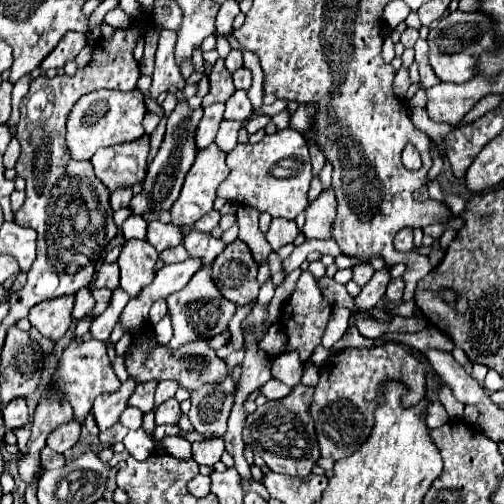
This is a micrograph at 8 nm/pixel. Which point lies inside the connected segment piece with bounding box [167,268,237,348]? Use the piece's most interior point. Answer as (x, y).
(197, 311)

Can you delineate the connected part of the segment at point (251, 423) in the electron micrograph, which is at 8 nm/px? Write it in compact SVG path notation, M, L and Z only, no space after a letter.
M297 384L283 400L269 400L263 406L257 406L257 410L247 416L243 428L243 442L253 450L255 456L265 460L269 470L289 476L311 474L311 468L319 460L319 446L309 414L311 398L313 388Z

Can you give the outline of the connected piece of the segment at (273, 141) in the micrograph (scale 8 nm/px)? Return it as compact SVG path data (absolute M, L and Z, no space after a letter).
M293 128L265 134L257 144L237 144L227 154L227 166L231 172L217 190L217 196L223 200L255 206L261 212L269 212L273 218L281 216L287 220L295 220L295 216L309 204L307 192L313 176L309 146L305 136Z

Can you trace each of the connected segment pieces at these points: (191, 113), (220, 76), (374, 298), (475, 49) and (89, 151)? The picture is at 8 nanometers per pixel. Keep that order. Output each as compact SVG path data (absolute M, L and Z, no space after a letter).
M183 100L175 106L175 110L171 112L171 116L167 118L167 132L165 138L159 146L159 152L155 154L153 162L149 164L147 170L147 178L143 182L143 192L133 196L131 200L131 208L133 214L143 214L143 212L159 212L159 210L169 210L171 204L177 200L185 174L189 172L195 156L197 156L197 148L195 148L195 128L199 126L199 120L203 116L203 108L189 108L189 104Z
M219 58L213 68L209 70L209 82L211 82L211 90L209 94L203 98L203 108L215 104L215 102L227 102L231 98L231 94L235 92L233 86L233 76L227 72L223 58Z
M387 268L375 272L375 276L371 278L371 282L361 288L359 296L353 298L353 300L355 300L355 306L357 306L361 312L367 312L367 310L375 308L377 302L383 298L389 280L391 280L391 278L389 278L389 270L387 270Z
M451 12L447 16L443 16L439 20L439 26L429 30L429 36L427 36L427 42L429 42L429 62L431 62L431 68L435 70L437 78L441 82L467 82L475 76L473 68L481 56L481 52L485 50L493 50L497 44L495 44L495 28L491 26L493 22L483 16L481 12L471 12L471 14L465 14L465 12Z
M95 90L85 94L71 110L67 120L67 148L75 160L91 160L91 156L103 148L121 142L131 142L143 136L141 120L147 114L145 96L141 90Z

